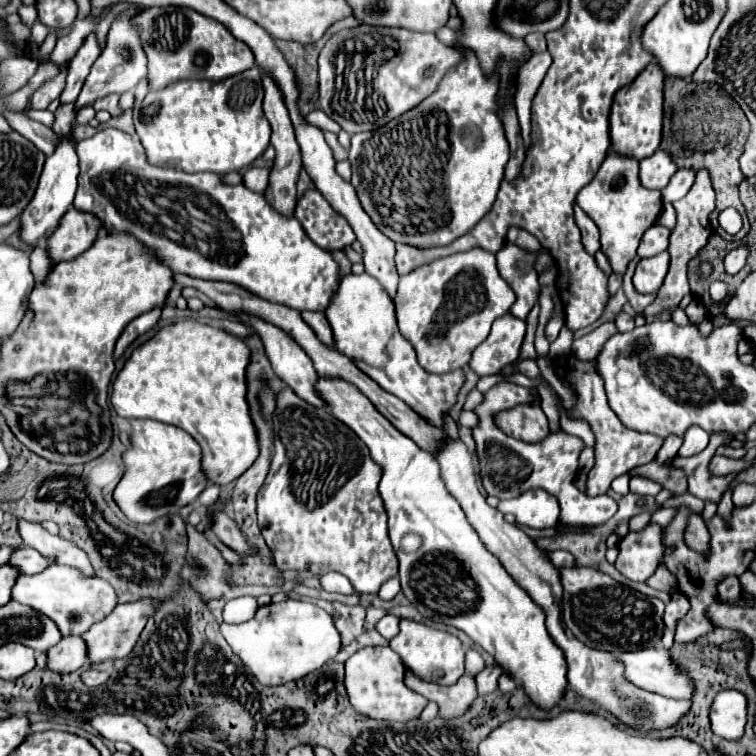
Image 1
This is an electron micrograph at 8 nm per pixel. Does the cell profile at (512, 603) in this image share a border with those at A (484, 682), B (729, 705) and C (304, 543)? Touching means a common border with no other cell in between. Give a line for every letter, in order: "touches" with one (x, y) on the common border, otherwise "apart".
A: touches (500, 665)
B: apart
C: touches (378, 484)

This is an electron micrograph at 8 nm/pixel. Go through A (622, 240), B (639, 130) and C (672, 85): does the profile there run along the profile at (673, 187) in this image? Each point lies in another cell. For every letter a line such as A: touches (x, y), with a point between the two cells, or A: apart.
A: touches (661, 196)
B: apart
C: touches (688, 167)

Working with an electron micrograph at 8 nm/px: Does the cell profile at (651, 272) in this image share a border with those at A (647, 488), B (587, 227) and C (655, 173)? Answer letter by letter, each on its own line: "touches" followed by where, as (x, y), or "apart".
A: apart
B: apart
C: apart

